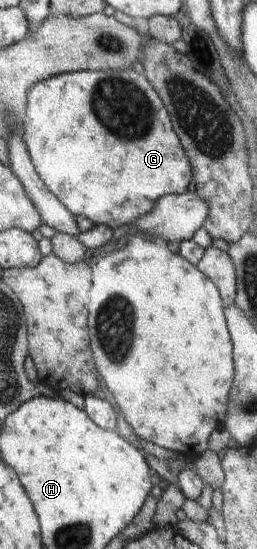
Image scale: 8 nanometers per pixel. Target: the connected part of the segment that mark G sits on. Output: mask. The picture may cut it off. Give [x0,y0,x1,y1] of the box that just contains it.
[22,68,193,230]

